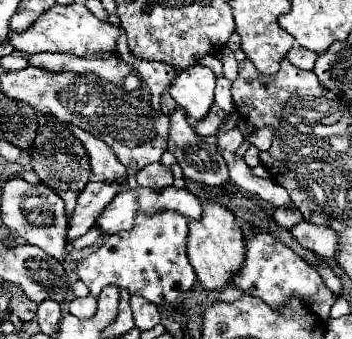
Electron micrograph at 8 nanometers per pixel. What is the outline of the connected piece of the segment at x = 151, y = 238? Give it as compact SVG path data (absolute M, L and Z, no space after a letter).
M177 213L137 217L131 231L121 231L107 237L95 253L79 263L79 279L89 287L91 293L83 299L73 299L69 303L69 313L83 319L93 317L93 313L97 311L97 295L101 293L101 287L109 283L125 287L131 295L139 293L155 305L175 301L181 293L189 291L197 279L187 257L187 237L189 221Z

